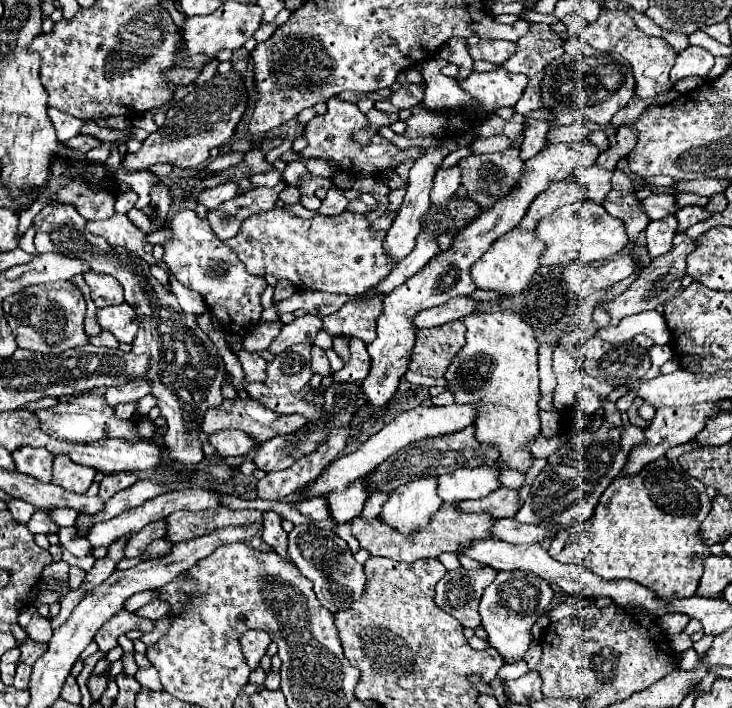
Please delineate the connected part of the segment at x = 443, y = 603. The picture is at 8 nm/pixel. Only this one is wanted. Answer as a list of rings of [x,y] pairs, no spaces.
[[[488,565],[476,571],[468,571],[464,567],[460,567],[460,571],[448,571],[436,585],[436,605],[454,615],[462,627],[474,629],[480,625],[480,595],[496,575],[498,571]]]

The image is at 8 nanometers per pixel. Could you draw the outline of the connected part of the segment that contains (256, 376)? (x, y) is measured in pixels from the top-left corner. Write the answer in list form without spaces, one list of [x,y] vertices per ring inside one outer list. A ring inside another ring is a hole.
[[[240,349],[234,351],[238,361],[242,363],[242,369],[246,373],[246,381],[244,385],[252,383],[252,381],[264,381],[266,379],[266,359],[260,357],[256,351],[248,351],[248,349]]]

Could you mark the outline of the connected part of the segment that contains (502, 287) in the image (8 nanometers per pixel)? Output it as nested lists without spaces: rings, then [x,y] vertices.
[[[512,229],[500,239],[496,239],[496,243],[472,265],[472,281],[476,283],[478,289],[496,291],[502,297],[518,295],[528,287],[534,271],[540,267],[538,257],[542,251],[544,251],[544,243],[534,237],[534,231],[524,233],[524,231]]]

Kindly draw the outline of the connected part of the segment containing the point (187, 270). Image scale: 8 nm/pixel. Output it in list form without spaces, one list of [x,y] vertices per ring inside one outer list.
[[[178,211],[170,217],[168,227],[174,237],[164,245],[164,263],[184,287],[204,297],[210,313],[218,317],[222,329],[228,329],[230,325],[230,329],[244,335],[246,329],[260,323],[260,295],[266,289],[264,277],[250,275],[236,253],[216,237],[208,219],[198,217],[196,211]]]

